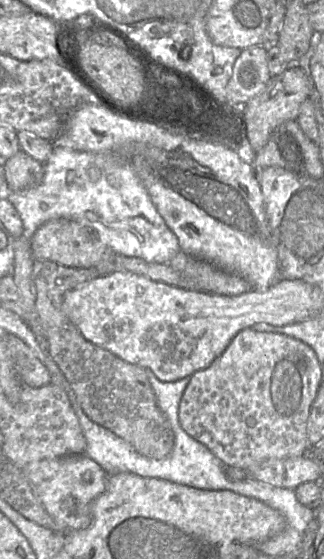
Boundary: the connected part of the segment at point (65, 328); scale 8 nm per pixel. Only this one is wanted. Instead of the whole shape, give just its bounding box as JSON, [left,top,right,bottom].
[32,259,174,459]

